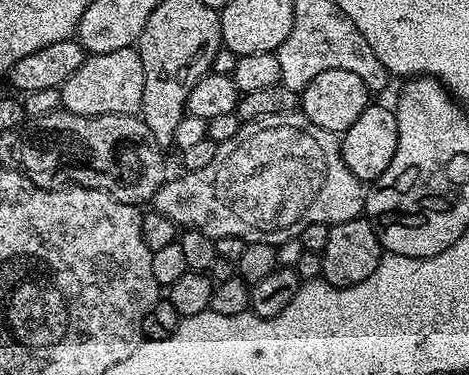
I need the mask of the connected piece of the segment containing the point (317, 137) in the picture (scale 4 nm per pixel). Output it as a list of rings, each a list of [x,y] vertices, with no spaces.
[[[300,112],[244,123],[231,140],[218,145],[215,160],[211,160],[207,168],[182,175],[182,178],[170,177],[161,185],[153,197],[152,209],[166,214],[178,227],[195,229],[214,240],[235,236],[246,242],[280,247],[281,242],[300,239],[307,224],[345,223],[360,217],[365,208],[366,187],[344,163],[338,135],[311,124]]]

